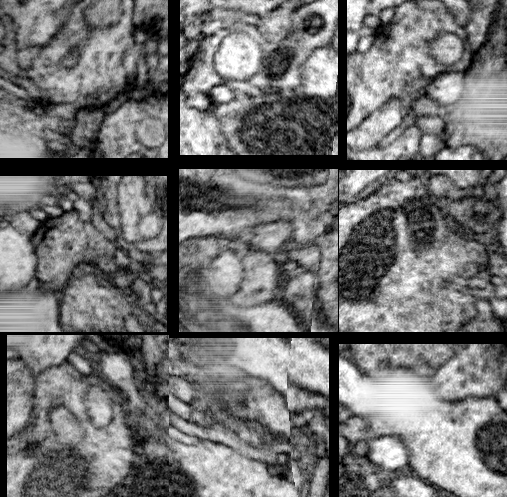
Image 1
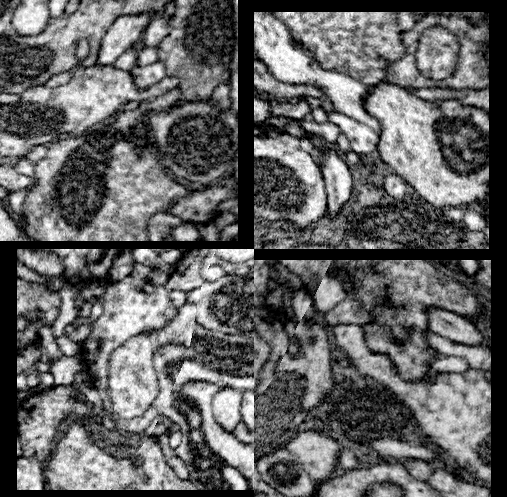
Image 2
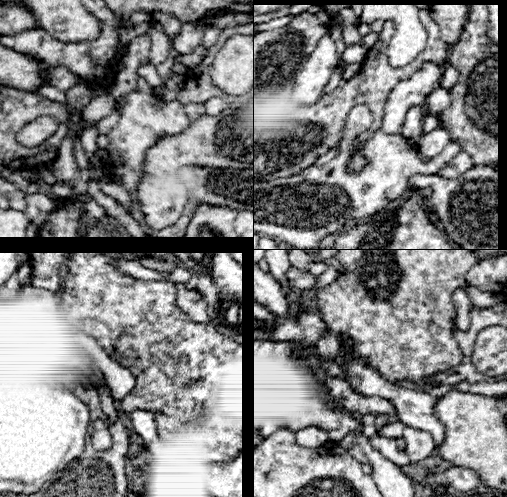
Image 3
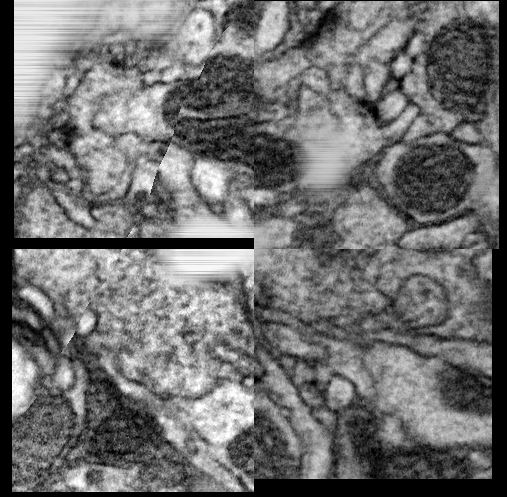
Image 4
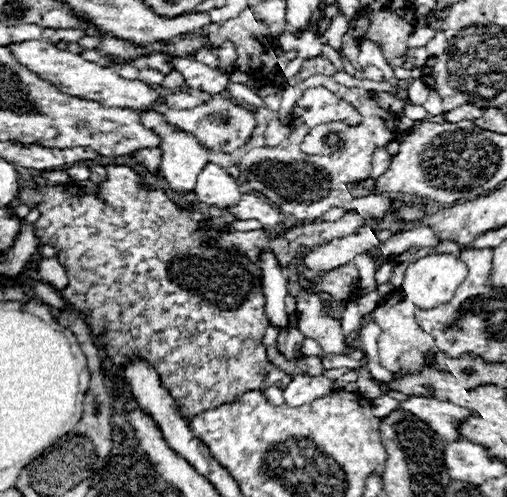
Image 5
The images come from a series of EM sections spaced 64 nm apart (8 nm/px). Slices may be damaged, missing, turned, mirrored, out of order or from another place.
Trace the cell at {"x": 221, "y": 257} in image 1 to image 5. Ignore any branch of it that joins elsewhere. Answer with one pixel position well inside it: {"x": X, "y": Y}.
{"x": 215, "y": 187}

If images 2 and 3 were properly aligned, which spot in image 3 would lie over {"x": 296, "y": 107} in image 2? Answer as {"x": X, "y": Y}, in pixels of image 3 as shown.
{"x": 360, "y": 423}

